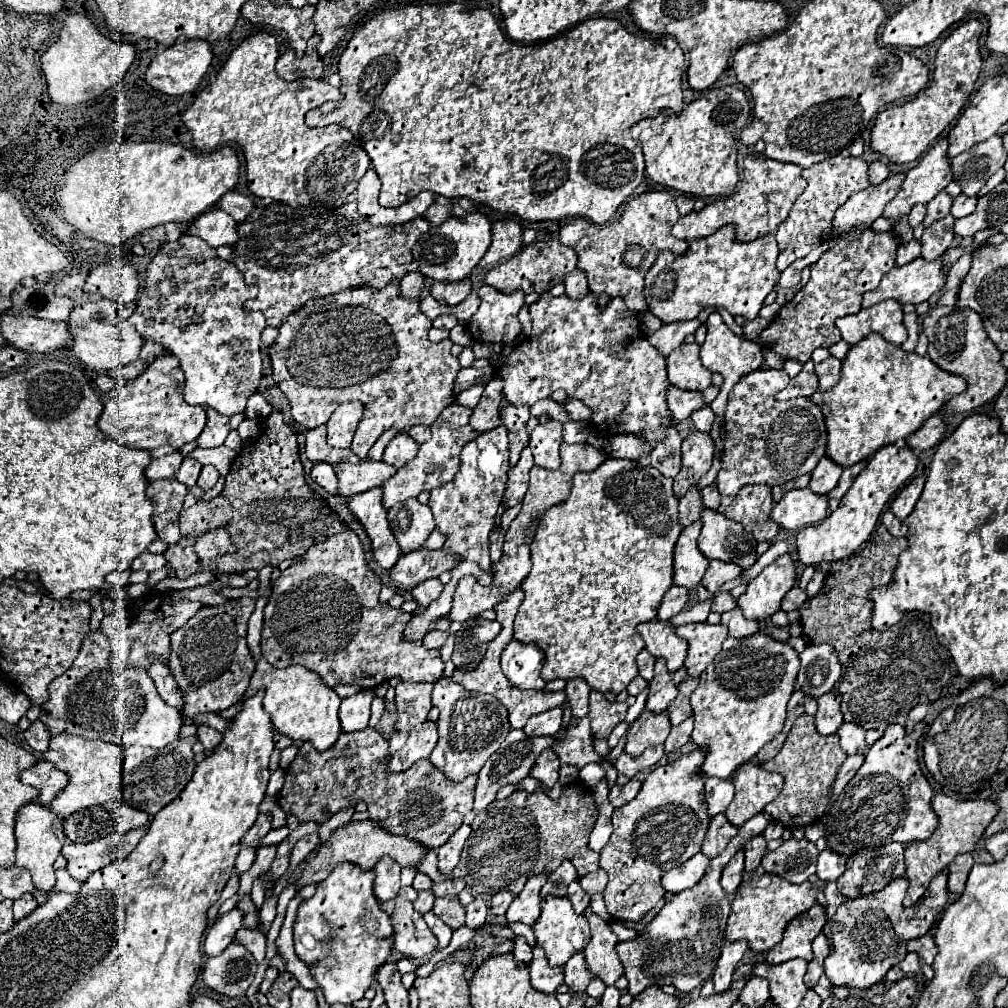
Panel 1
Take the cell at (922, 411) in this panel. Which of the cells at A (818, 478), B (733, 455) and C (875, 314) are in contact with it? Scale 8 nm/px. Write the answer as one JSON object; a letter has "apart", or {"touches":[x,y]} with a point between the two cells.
{"A":{"touches":[833,461]},"B":{"touches":[824,423]},"C":{"touches":[881,336]}}

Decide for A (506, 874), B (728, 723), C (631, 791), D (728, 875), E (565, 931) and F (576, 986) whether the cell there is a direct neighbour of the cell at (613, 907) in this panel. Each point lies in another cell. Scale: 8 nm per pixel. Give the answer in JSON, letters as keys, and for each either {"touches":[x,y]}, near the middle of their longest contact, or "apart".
{"A":{"touches":[598,860]},"B":{"touches":[701,763]},"C":{"touches":[631,799]},"D":"apart","E":"apart","F":"apart"}

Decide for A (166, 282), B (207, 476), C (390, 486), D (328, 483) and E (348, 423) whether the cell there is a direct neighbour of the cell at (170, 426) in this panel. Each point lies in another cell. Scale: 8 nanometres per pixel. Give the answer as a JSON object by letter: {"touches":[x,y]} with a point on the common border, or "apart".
{"A":{"touches":[184,381]},"B":"apart","C":"apart","D":"apart","E":"apart"}

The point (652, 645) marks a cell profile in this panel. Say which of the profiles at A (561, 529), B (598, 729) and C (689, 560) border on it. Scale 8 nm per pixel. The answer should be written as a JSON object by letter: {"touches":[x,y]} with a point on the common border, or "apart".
{"A":{"touches":[640,634]},"B":"apart","C":"apart"}

